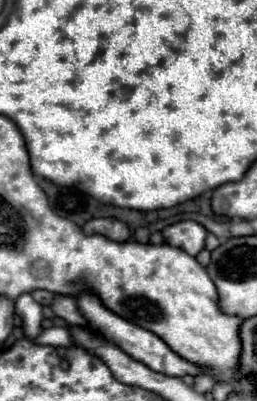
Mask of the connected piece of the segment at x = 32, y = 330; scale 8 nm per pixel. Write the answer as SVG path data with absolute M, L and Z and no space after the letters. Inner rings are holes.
M22 294L16 298L16 314L22 318L24 322L24 334L28 338L38 336L40 322L42 322L42 306L30 296L30 294Z

